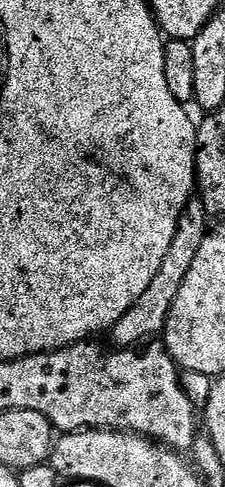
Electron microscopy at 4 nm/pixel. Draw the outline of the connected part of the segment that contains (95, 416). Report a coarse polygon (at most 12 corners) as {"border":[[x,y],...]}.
{"border":[[64,347],[61,432],[185,453],[198,415],[167,358]]}

